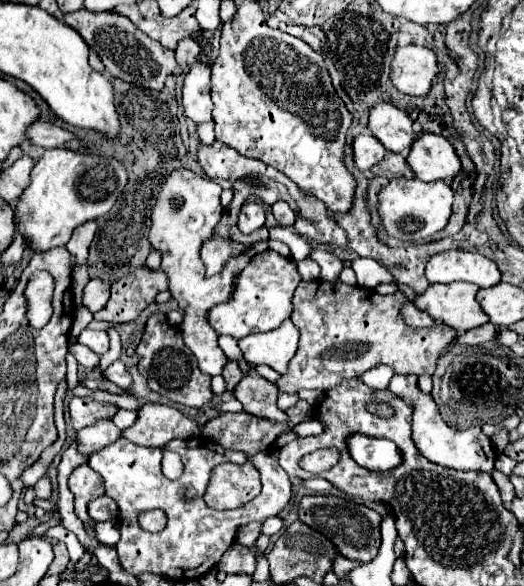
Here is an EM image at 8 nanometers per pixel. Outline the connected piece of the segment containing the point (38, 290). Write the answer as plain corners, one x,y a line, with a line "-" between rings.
46,271
33,274
25,289
27,299
27,321
33,329
41,329
52,316
52,294
54,280

